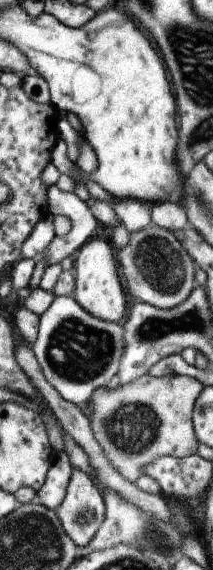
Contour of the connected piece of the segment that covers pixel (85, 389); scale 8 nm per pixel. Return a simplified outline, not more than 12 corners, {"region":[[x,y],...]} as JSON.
{"region":[[55,298],[33,346],[81,408],[121,372],[125,326]]}

